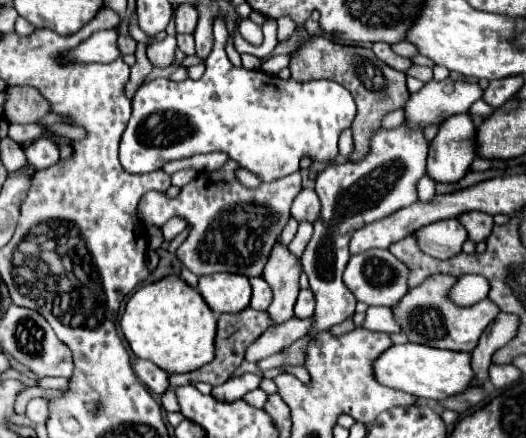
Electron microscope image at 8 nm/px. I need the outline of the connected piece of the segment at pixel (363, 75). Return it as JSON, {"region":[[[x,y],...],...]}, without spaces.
{"region":[[[324,36],[310,38],[296,52],[294,60],[290,62],[290,70],[292,70],[292,78],[298,82],[310,82],[310,80],[326,78],[326,80],[334,80],[334,82],[342,84],[354,96],[354,102],[358,106],[358,114],[356,114],[354,128],[352,128],[354,146],[356,146],[352,160],[360,160],[366,156],[370,136],[380,128],[384,114],[402,108],[406,104],[406,100],[410,98],[404,72],[392,70],[390,66],[380,62],[372,50],[366,50],[360,46],[340,46],[340,44],[326,40]]]}

